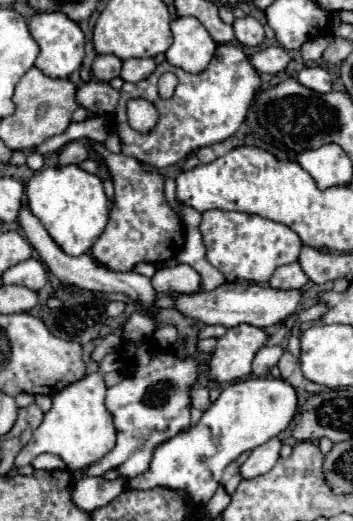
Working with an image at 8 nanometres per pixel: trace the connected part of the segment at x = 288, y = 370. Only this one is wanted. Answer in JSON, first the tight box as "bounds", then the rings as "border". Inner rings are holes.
{"bounds":[278,350,300,378],"border":[[[288,350],[284,352],[284,356],[280,358],[280,362],[278,362],[278,366],[280,366],[280,370],[282,370],[282,378],[288,378],[298,366],[300,366],[300,360],[298,358],[294,358]]]}

